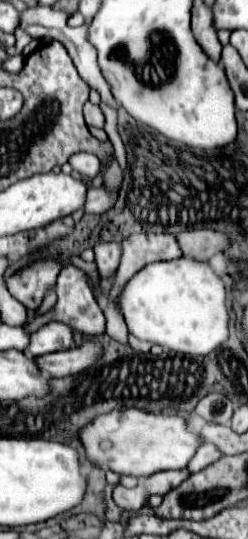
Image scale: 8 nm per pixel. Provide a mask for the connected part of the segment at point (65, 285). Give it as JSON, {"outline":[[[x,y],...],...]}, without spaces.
{"outline":[[[63,267],[57,277],[57,305],[49,313],[45,313],[41,317],[33,317],[27,325],[27,331],[35,331],[35,327],[41,327],[41,323],[47,323],[53,319],[53,321],[61,321],[65,325],[71,325],[75,331],[81,331],[87,337],[101,335],[105,331],[105,317],[103,317],[103,311],[97,305],[93,291],[89,289],[89,283],[85,279],[87,277],[79,267]]]}

